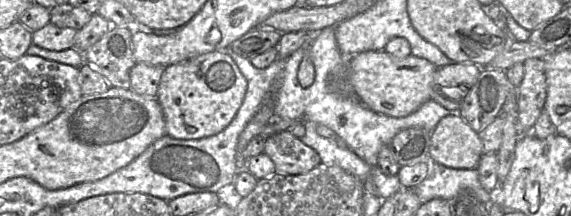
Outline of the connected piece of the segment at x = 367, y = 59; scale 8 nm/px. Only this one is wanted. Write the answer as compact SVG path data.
M385 50L365 51L346 57L348 81L361 102L369 109L392 117L405 117L430 100L437 67L424 58L396 58Z

